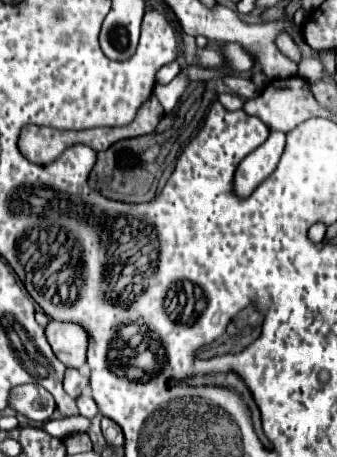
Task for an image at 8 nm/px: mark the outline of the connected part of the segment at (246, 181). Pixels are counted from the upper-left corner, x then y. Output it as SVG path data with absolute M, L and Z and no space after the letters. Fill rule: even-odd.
M271 132L271 136L261 144L257 150L253 150L237 168L235 174L235 192L241 198L247 198L255 186L259 186L275 168L285 148L285 134L283 132Z

